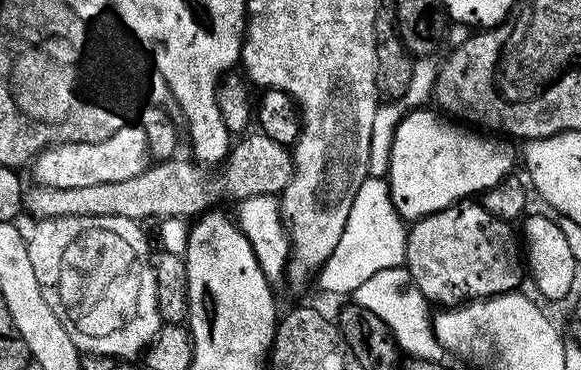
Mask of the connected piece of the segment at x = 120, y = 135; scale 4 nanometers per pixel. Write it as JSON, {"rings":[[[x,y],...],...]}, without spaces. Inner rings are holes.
{"rings":[[[127,124],[102,141],[65,142],[59,146],[47,146],[32,159],[33,181],[37,185],[52,188],[84,188],[87,185],[126,180],[145,170],[148,155],[147,140],[142,127],[138,124]]]}

